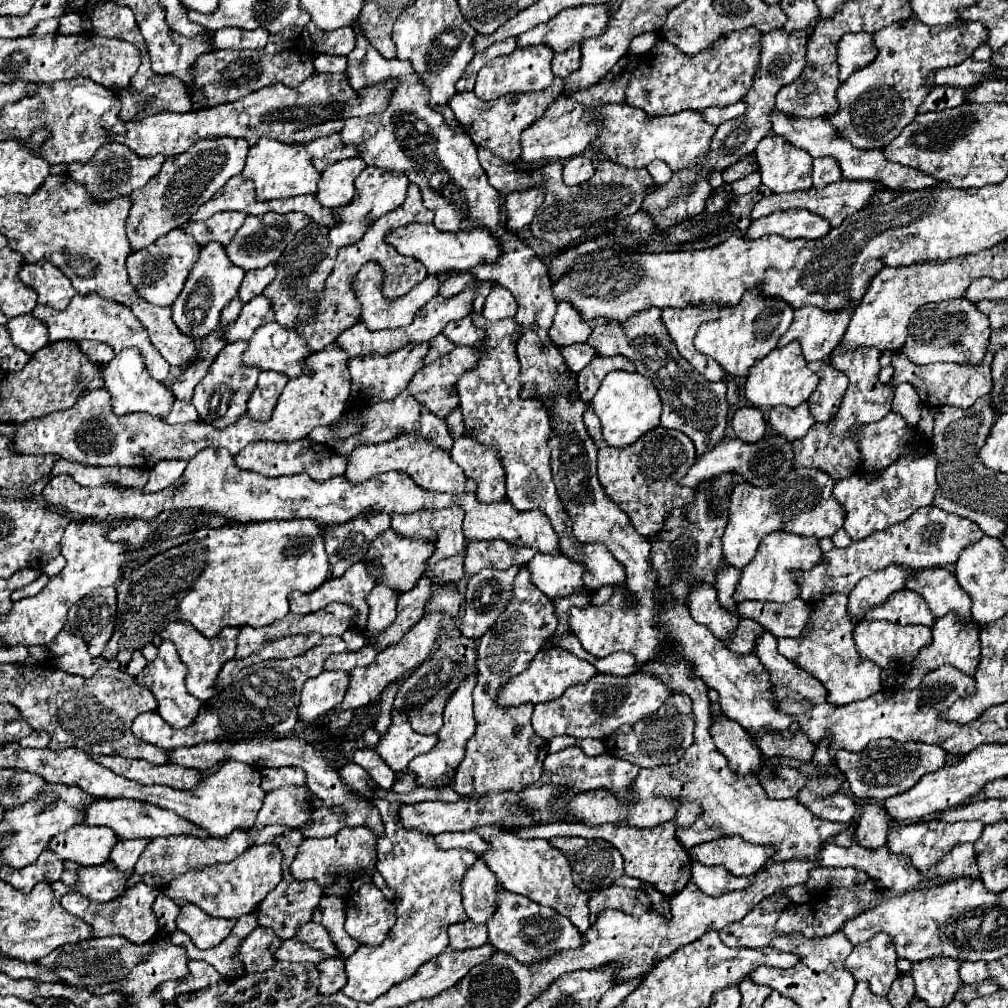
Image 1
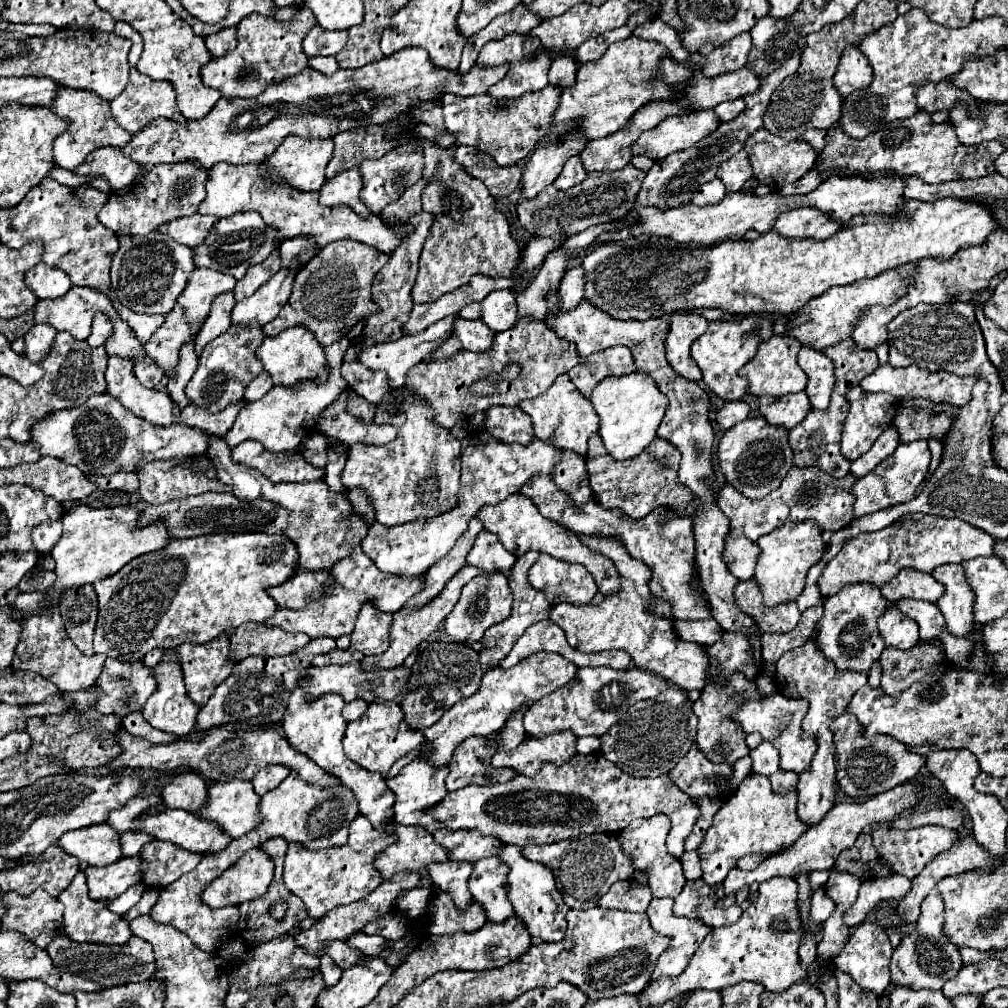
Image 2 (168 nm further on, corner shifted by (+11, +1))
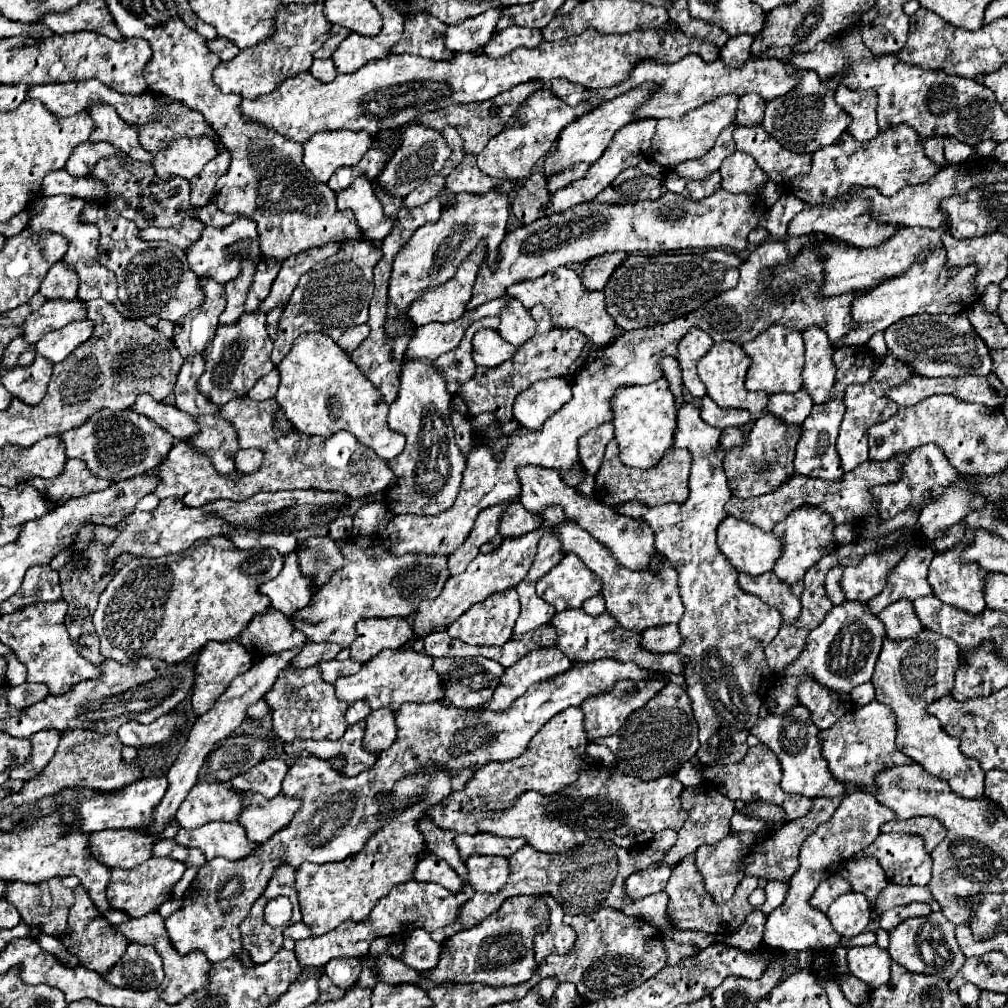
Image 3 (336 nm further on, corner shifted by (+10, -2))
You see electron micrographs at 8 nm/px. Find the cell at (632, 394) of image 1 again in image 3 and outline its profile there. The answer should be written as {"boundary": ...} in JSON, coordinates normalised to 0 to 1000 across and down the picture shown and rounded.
{"boundary":[[[654,376],[646,382],[616,384],[610,390],[608,400],[608,422],[610,436],[614,439],[614,453],[620,461],[632,465],[650,463],[658,451],[668,443],[668,432],[672,426],[670,394],[664,386],[662,376]]]}

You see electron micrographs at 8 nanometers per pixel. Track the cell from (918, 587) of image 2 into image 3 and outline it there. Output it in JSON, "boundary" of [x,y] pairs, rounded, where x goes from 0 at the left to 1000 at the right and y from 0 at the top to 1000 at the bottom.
{"boundary":[[[926,541],[902,545],[898,549],[898,553],[890,559],[890,563],[886,563],[886,566],[880,570],[878,584],[860,598],[862,606],[866,610],[870,610],[880,600],[884,600],[892,594],[906,596],[910,592],[918,592],[918,590],[926,588],[920,578],[920,564],[922,564],[926,551],[928,551]]]}

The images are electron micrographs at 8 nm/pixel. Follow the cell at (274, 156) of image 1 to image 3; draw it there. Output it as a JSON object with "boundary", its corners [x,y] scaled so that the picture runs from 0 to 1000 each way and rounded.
{"boundary":[[[338,128],[332,132],[316,132],[303,142],[301,162],[313,174],[313,178],[324,182],[336,166],[354,164],[366,150],[368,140],[368,132],[364,130],[352,132]]]}

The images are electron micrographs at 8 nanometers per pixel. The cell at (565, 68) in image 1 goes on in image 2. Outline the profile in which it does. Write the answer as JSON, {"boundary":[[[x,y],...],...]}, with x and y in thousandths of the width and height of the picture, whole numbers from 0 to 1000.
{"boundary":[[[554,56],[548,60],[544,79],[550,85],[558,85],[558,87],[565,85],[571,79],[571,69],[573,69],[573,63],[565,56]]]}

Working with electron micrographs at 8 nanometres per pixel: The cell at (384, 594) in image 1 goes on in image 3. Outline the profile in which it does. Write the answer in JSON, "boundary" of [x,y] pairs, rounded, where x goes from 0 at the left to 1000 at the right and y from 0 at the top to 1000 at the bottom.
{"boundary":[[[400,612],[360,614],[354,618],[354,634],[348,638],[348,654],[364,658],[380,644],[398,644],[410,634],[410,622]]]}

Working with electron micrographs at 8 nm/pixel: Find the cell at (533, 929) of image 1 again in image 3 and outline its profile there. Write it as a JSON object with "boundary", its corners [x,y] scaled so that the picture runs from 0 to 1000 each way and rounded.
{"boundary":[[[467,848],[463,852],[467,880],[471,884],[493,886],[505,870],[505,854],[499,850],[481,850],[481,848]]]}

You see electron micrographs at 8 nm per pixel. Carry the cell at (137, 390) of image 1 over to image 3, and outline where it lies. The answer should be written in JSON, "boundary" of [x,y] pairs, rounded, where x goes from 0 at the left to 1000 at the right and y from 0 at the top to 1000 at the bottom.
{"boundary":[[[138,392],[132,406],[136,410],[142,410],[144,414],[152,416],[158,424],[168,428],[174,436],[186,438],[186,436],[189,436],[191,432],[197,430],[197,422],[193,420],[191,412],[178,408],[174,402],[158,400],[158,398],[150,396],[148,392]]]}

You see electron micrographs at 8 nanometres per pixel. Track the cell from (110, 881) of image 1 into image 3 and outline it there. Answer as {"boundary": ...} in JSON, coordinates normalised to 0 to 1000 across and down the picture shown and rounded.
{"boundary":[[[150,850],[146,856],[140,856],[134,862],[110,862],[110,874],[106,880],[106,894],[110,902],[122,904],[128,910],[142,910],[146,906],[158,904],[160,896],[170,892],[172,878],[184,866],[184,858],[170,850]]]}

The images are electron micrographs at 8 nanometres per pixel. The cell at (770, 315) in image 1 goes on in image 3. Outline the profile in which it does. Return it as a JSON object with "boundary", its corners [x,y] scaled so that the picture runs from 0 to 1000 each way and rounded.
{"boundary":[[[709,340],[701,354],[693,358],[693,374],[701,384],[701,392],[713,402],[721,406],[741,406],[743,410],[757,410],[763,398],[763,392],[759,388],[741,388],[739,386],[739,370],[743,366],[743,354],[735,346],[735,342],[729,340]]]}

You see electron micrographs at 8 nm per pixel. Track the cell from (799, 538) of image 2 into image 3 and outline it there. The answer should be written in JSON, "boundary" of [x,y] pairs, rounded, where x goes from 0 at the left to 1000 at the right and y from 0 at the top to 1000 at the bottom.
{"boundary":[[[795,501],[793,505],[785,507],[781,511],[781,515],[773,517],[769,521],[769,529],[773,529],[773,533],[777,533],[777,551],[773,553],[771,563],[767,564],[767,568],[777,574],[779,578],[789,578],[795,576],[797,570],[816,553],[822,551],[828,545],[828,533],[826,533],[826,525],[828,519],[824,515],[822,509],[818,509],[813,503],[807,501]]]}

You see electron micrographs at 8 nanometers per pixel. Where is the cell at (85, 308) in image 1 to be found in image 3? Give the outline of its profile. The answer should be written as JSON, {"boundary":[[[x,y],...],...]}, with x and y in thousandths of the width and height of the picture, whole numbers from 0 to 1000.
{"boundary":[[[47,299],[39,309],[27,314],[27,320],[21,324],[21,334],[27,340],[37,340],[43,332],[64,324],[70,318],[82,318],[86,311],[82,309],[84,299]]]}

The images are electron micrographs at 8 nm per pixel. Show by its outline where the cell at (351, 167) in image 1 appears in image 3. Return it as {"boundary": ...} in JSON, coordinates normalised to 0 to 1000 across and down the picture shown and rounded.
{"boundary":[[[360,176],[352,178],[352,182],[348,186],[334,191],[334,203],[336,203],[336,207],[350,209],[354,223],[360,231],[360,237],[364,237],[364,239],[382,237],[394,221],[394,217],[388,217],[380,211],[380,203],[372,195],[368,180],[360,178]]]}

